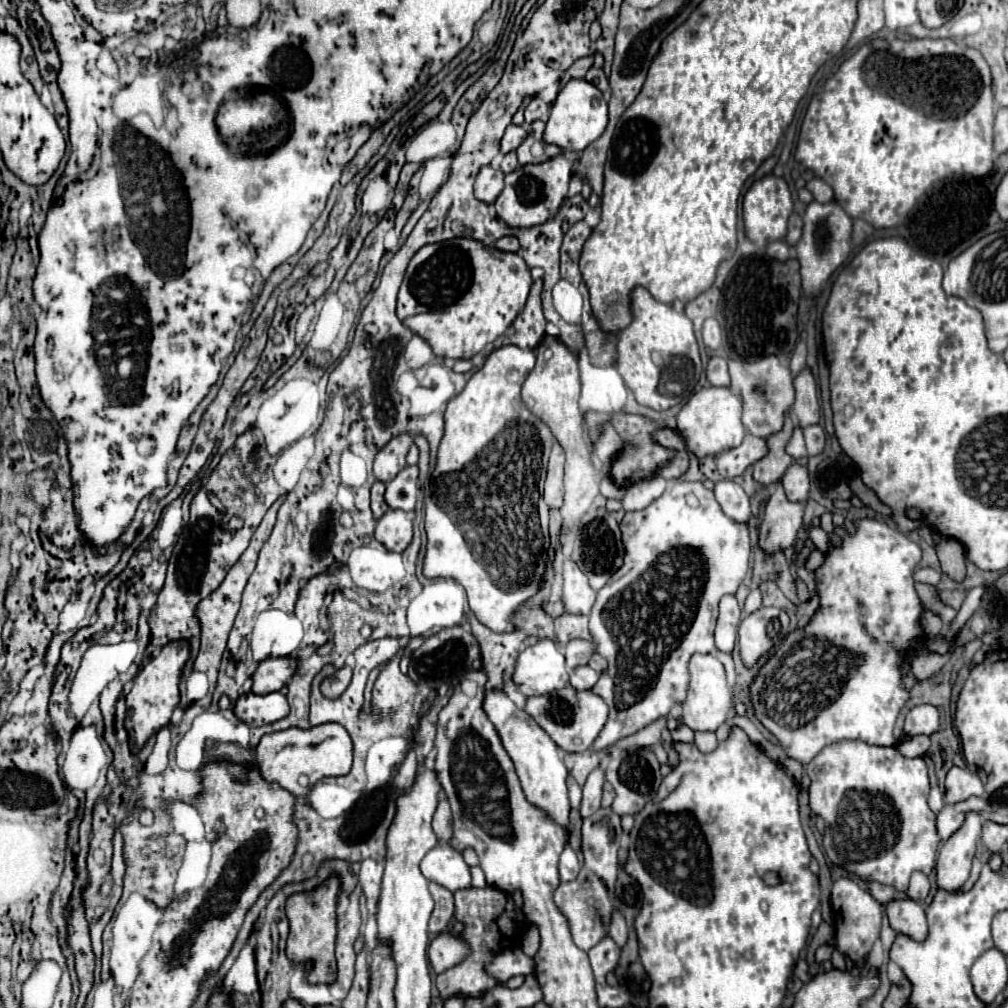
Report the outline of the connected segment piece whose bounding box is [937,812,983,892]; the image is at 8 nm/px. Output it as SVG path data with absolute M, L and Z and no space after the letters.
M967 812L961 828L943 844L937 858L939 888L955 892L967 882L981 826L983 818L977 812Z

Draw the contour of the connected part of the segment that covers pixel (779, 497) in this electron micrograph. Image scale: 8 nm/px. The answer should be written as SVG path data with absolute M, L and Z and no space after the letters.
M781 484L773 488L759 524L759 546L765 554L773 556L795 544L797 530L803 524L803 508L805 502L789 502L785 498Z

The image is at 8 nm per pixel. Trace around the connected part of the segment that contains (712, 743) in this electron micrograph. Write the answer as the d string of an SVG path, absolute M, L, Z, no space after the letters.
M695 732L694 742L701 752L711 752L716 749L718 741L715 732Z

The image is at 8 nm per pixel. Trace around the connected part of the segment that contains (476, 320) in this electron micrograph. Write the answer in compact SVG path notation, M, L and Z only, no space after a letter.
M453 238L437 244L425 244L409 262L399 298L397 298L397 318L429 342L437 358L473 358L485 344L493 342L513 324L517 314L523 310L529 288L531 274L525 260L511 252L501 252L497 248L485 246L473 238Z

